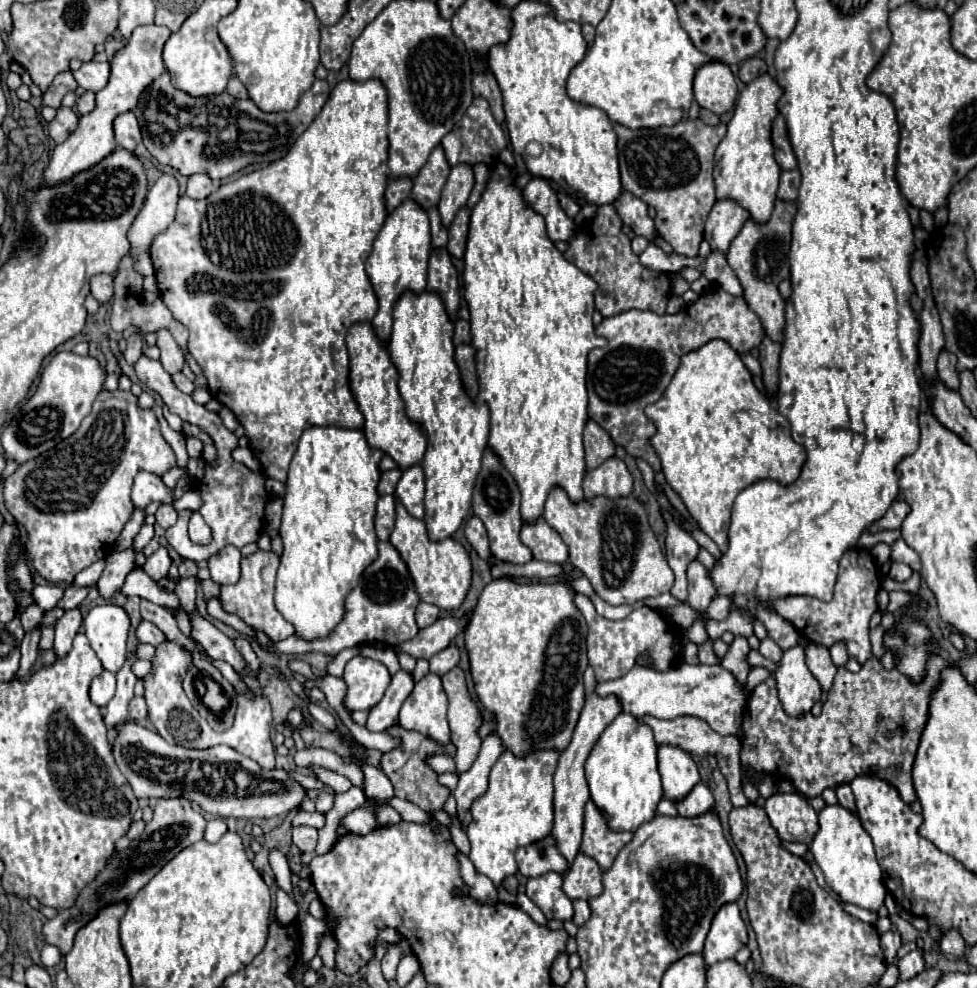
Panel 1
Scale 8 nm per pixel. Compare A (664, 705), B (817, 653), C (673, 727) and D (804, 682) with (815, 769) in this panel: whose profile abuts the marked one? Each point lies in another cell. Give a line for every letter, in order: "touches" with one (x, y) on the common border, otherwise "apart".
A: touches (742, 717)
B: touches (833, 679)
C: touches (740, 754)
D: touches (782, 704)

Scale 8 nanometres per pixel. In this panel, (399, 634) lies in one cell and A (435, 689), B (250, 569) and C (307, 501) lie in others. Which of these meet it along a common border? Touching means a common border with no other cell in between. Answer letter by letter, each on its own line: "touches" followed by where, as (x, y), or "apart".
A: apart
B: touches (270, 638)
C: touches (343, 601)

